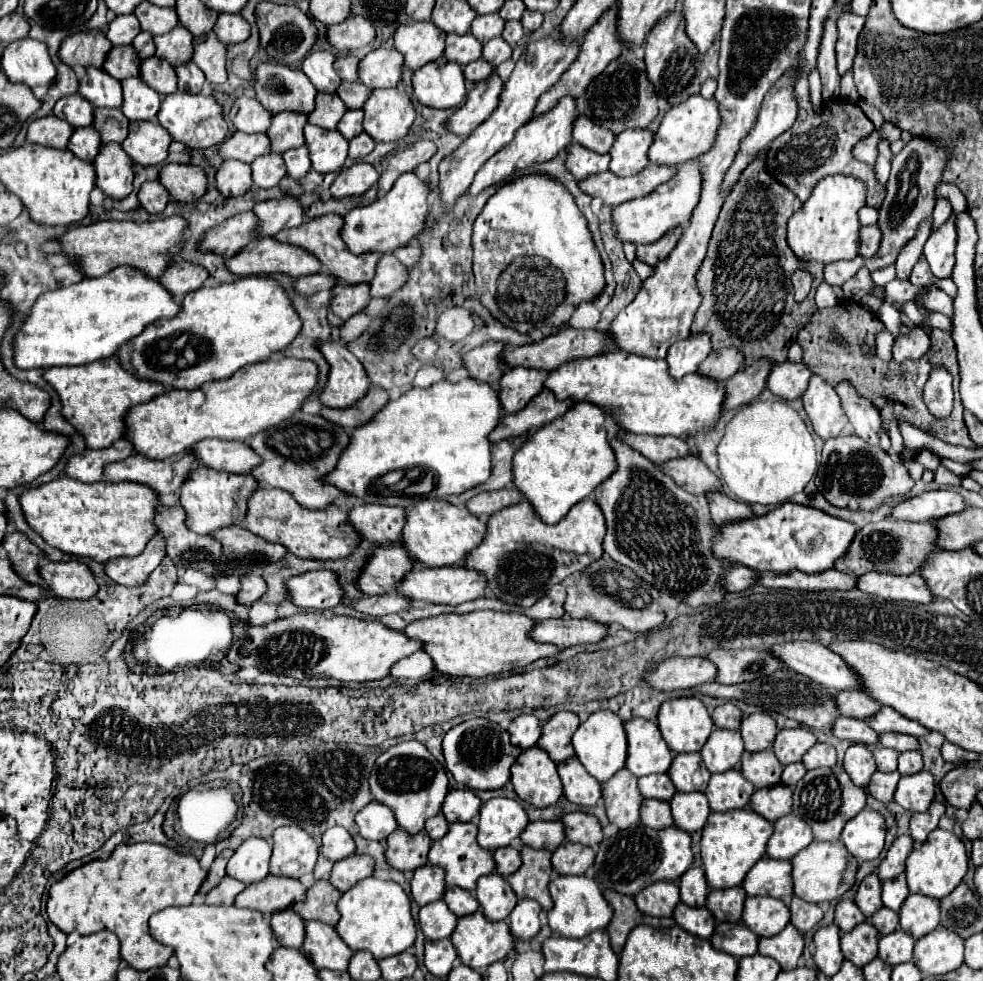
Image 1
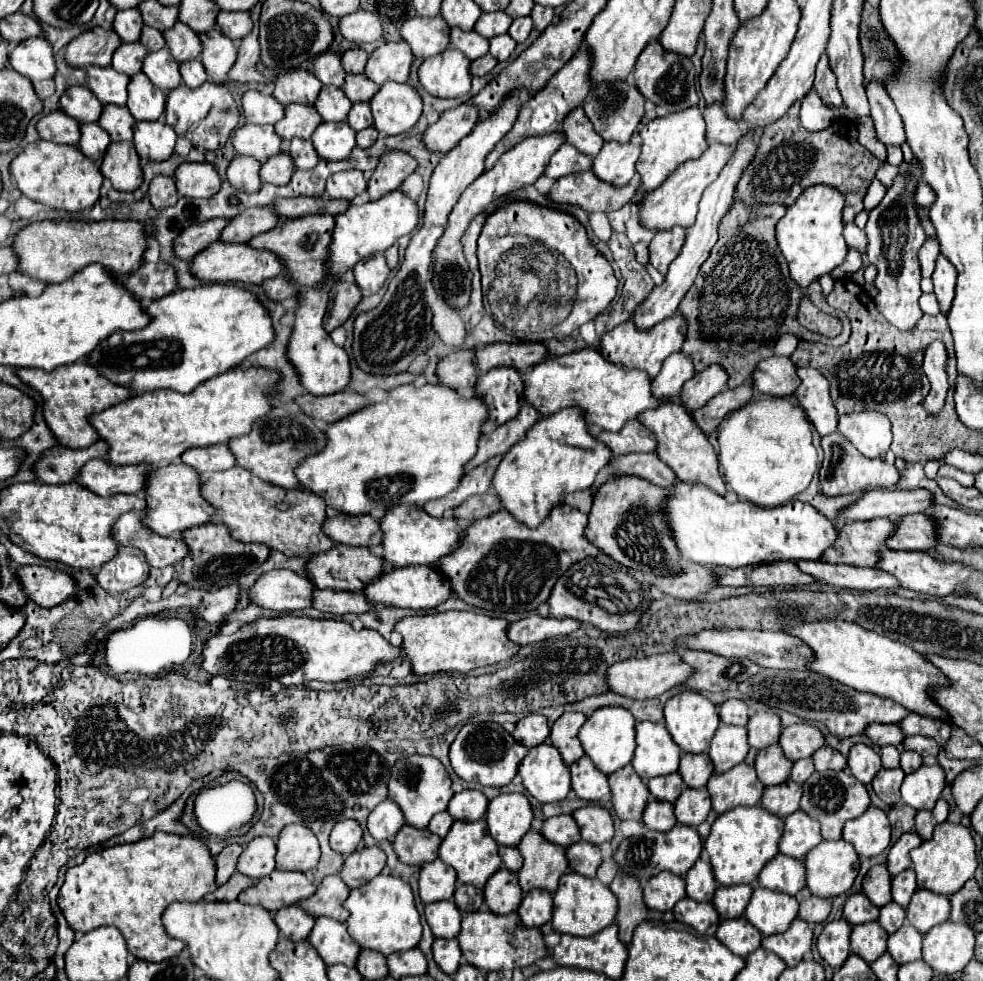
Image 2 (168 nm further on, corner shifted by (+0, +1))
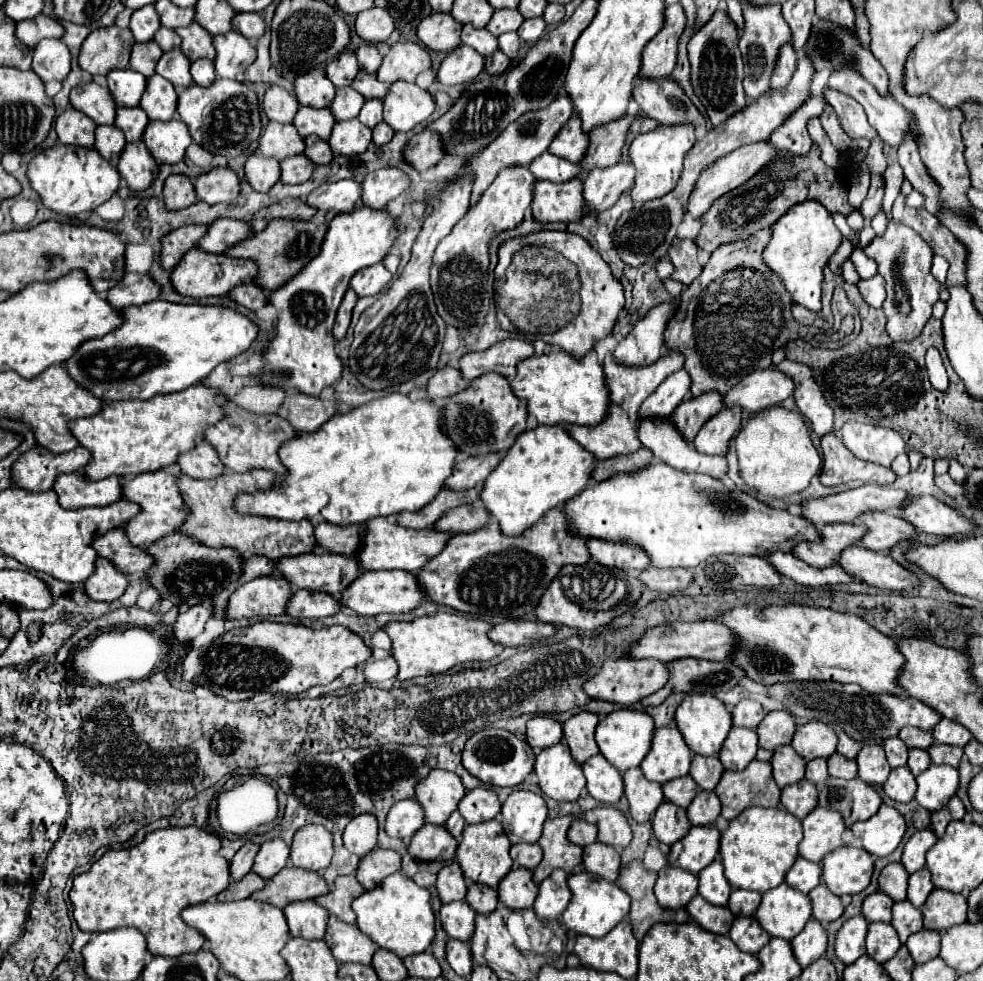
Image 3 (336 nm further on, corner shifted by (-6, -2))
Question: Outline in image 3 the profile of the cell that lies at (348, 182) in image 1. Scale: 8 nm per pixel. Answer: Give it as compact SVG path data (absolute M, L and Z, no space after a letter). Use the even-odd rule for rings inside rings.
M339 180L333 184L321 184L307 196L307 204L317 210L351 212L361 200L361 184L357 180Z

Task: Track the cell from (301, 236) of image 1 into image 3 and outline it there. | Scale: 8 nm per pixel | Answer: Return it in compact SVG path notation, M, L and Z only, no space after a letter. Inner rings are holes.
M273 220L265 230L253 234L251 238L239 242L237 246L229 248L225 254L233 258L251 258L259 266L257 284L267 290L277 290L281 284L287 284L317 252L321 250L323 238L325 238L327 224L315 224L315 222L303 222L303 220Z

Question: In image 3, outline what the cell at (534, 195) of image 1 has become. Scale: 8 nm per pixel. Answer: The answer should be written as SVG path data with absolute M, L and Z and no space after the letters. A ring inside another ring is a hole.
M541 230L531 232L525 236L509 238L499 246L499 262L495 268L495 292L497 292L497 306L501 312L511 320L517 332L523 334L527 342L543 340L547 344L559 344L565 352L573 354L575 358L585 356L595 340L601 340L611 334L619 312L623 310L623 286L613 276L609 264L599 256L591 244L581 238L579 234L559 232L559 230ZM583 300L587 300L587 312L583 314Z

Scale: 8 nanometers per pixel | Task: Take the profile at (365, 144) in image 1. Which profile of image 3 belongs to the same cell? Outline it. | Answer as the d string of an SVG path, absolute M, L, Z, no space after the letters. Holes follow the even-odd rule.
M379 122L375 128L373 128L373 144L375 146L383 146L387 144L391 138L393 138L393 130L385 124L385 122Z

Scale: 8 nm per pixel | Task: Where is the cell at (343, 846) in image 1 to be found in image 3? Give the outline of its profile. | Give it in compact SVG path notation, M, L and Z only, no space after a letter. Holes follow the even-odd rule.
M371 814L355 816L343 832L343 844L359 858L369 854L377 844L377 818Z

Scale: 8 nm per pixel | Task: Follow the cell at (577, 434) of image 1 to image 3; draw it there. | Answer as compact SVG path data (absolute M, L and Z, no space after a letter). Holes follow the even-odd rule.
M537 426L535 430L523 432L505 452L501 464L483 484L481 500L499 520L499 526L507 536L519 536L559 502L567 502L577 496L587 486L597 464L599 460L589 456L589 452L585 452L563 426Z

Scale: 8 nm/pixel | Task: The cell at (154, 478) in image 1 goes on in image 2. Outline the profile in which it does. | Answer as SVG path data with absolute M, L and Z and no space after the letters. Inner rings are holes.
M93 459L79 471L79 477L75 481L101 497L111 497L117 493L143 495L143 491L139 489L139 485L143 485L143 469L149 467L137 465L135 469L115 469L113 465L107 465L107 461L103 459Z

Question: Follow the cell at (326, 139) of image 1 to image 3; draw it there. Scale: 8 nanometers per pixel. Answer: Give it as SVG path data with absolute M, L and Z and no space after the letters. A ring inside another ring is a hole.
M357 118L345 120L345 122L335 122L329 146L335 154L339 156L353 156L361 154L367 150L371 142L371 130L363 126Z

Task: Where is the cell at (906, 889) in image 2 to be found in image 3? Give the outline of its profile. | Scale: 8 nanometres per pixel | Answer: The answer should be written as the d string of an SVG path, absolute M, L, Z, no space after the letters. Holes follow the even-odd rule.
M921 868L919 872L913 872L909 876L909 888L907 888L907 900L921 908L923 902L927 900L927 896L931 894L933 890L933 884L931 884L931 874L927 868Z

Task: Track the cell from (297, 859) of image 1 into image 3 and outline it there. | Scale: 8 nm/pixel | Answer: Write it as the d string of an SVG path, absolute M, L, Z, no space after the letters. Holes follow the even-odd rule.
M305 826L295 832L291 844L291 864L305 870L323 870L333 856L331 834L323 826Z

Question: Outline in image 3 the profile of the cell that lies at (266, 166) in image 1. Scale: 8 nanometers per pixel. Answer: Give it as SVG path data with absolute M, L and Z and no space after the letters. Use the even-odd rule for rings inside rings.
M305 154L285 158L281 162L281 182L285 182L285 184L301 184L301 182L311 178L313 168L315 168L313 162Z

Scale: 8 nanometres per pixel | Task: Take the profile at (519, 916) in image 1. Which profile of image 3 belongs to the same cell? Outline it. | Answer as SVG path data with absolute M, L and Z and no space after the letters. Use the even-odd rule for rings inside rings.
M555 870L539 884L539 894L533 910L539 920L559 920L569 900L571 892L567 888L567 874L563 870Z

